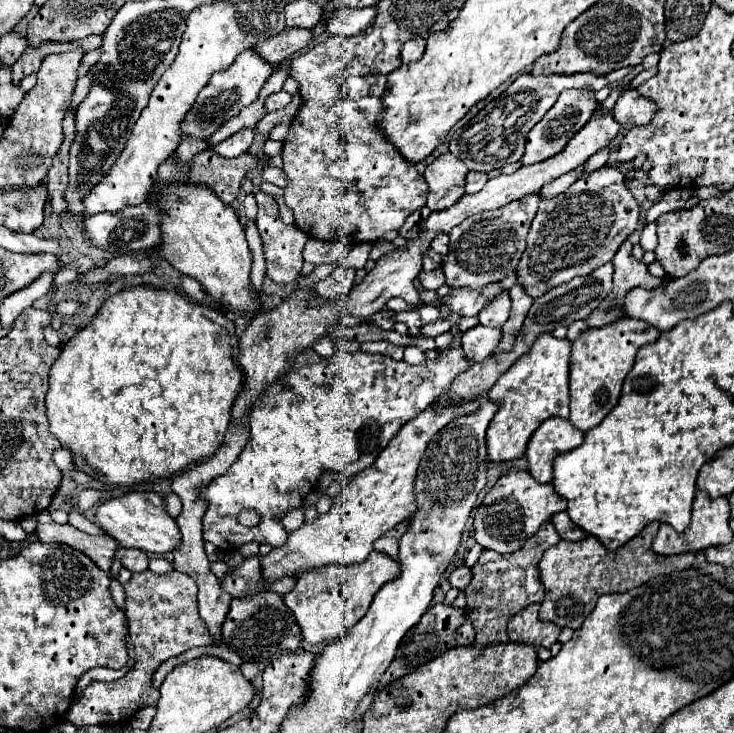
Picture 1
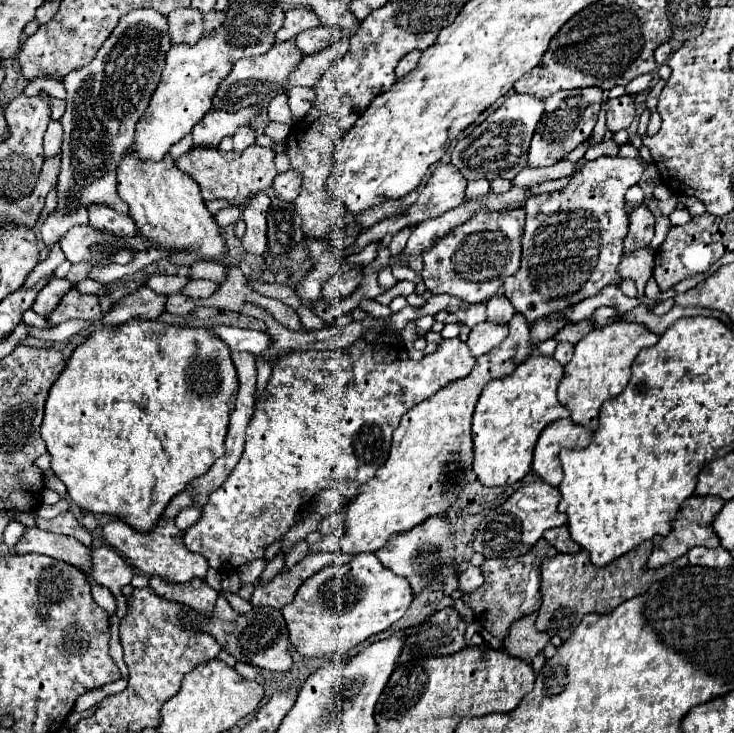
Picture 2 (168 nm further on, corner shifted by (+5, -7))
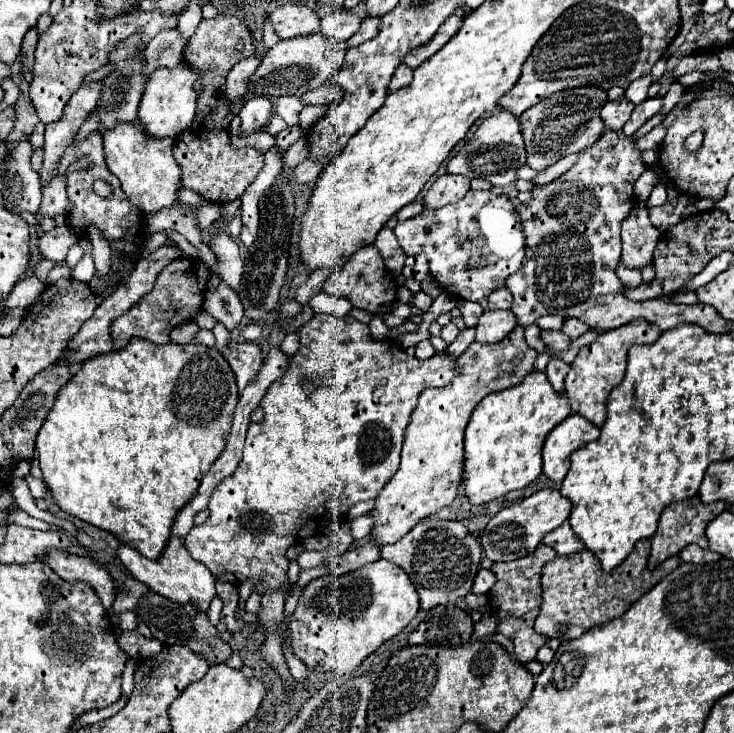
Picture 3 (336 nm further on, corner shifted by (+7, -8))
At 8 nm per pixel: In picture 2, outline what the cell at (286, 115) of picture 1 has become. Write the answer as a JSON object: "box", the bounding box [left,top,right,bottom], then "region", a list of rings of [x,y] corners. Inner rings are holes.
{"box":[289,87,315,119],"region":[[[293,87],[289,91],[289,105],[291,105],[291,113],[295,119],[301,119],[313,105],[315,101],[315,91],[311,87]]]}

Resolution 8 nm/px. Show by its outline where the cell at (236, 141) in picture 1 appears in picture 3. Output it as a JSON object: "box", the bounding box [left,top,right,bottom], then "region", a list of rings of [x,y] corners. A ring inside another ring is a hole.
{"box":[239,96,273,138],"region":[[[255,96],[249,102],[245,102],[245,106],[239,112],[241,138],[247,138],[249,134],[263,128],[271,118],[271,108],[273,108],[273,104],[263,96]]]}

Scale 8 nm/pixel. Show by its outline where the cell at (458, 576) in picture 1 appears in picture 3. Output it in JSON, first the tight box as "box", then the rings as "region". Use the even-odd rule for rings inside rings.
{"box":[473,568,495,594],"region":[[[481,568],[473,580],[473,594],[487,594],[489,588],[495,584],[495,574],[491,570]]]}

